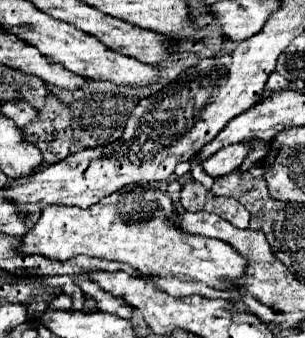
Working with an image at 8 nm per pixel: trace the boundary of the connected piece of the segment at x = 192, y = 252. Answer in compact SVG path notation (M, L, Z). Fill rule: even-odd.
M125 185L125 189L111 193L87 209L63 205L45 207L33 229L21 237L23 245L19 251L39 253L59 261L75 255L121 261L135 267L141 279L155 283L157 289L173 297L199 295L239 301L243 289L233 285L233 281L247 271L247 259L235 253L231 245L225 245L225 241L195 237L183 233L183 229L175 229L175 225L171 225L171 213L175 213L175 205L159 187Z

